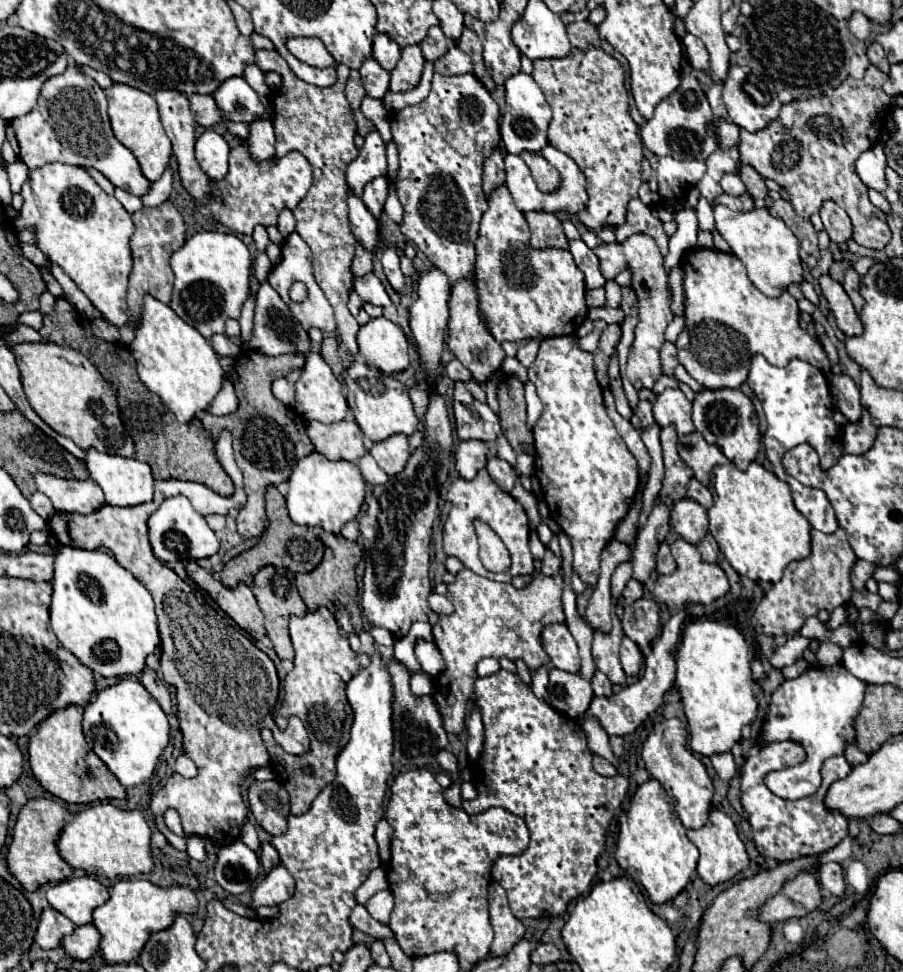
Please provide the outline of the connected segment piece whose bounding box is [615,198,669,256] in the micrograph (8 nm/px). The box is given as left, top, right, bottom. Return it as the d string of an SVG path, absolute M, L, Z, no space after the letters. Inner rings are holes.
M633 198L627 206L627 218L625 218L625 224L621 224L617 230L615 230L615 236L619 242L627 240L631 234L637 234L637 232L645 232L649 236L653 236L653 240L657 242L661 254L665 256L667 254L667 240L669 236L663 232L663 226L661 226L661 220L657 220L651 210L639 200L639 198Z

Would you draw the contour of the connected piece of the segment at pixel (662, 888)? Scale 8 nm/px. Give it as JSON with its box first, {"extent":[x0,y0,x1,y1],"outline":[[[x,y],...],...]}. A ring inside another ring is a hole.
{"extent":[615,778,699,904],"outline":[[[653,778],[641,784],[631,800],[627,820],[619,828],[615,858],[633,880],[643,884],[653,904],[671,902],[681,890],[685,890],[691,876],[695,874],[699,850],[685,836],[685,832],[687,828],[675,814],[675,802],[663,790],[663,786]]]}

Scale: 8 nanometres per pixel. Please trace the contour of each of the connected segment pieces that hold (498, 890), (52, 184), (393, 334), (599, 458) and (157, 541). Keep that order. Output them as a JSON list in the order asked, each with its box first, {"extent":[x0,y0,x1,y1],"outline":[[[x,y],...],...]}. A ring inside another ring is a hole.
[{"extent":[489,882,525,956],"outline":[[[491,882],[489,886],[489,916],[491,926],[495,930],[495,938],[491,944],[491,954],[505,956],[525,934],[525,926],[511,914],[509,902],[505,898],[505,890]]]},{"extent":[13,162,135,326],"outline":[[[49,162],[47,166],[29,170],[27,184],[31,190],[25,194],[23,190],[23,208],[19,216],[13,220],[15,230],[33,230],[37,248],[57,264],[75,284],[77,288],[95,304],[95,308],[103,314],[107,322],[113,326],[125,326],[129,322],[127,314],[127,278],[131,272],[131,248],[129,238],[135,232],[131,222],[131,214],[121,206],[115,196],[109,196],[101,190],[101,186],[93,180],[93,176],[81,166],[69,166],[61,162]]]},{"extent":[357,318,411,374],"outline":[[[373,318],[359,328],[357,334],[359,354],[369,366],[385,374],[397,374],[411,364],[411,342],[401,330],[387,318]]]},{"extent":[529,336,639,584],"outline":[[[555,336],[541,342],[541,350],[529,368],[529,376],[537,386],[543,402],[543,414],[533,426],[535,436],[535,474],[541,482],[551,518],[563,528],[573,544],[573,570],[583,582],[595,584],[599,574],[599,554],[613,538],[617,524],[627,514],[629,504],[639,486],[639,466],[627,450],[623,438],[615,430],[603,406],[601,386],[593,370],[593,354],[577,348],[573,336]]]},{"extent":[149,496,219,562],"outline":[[[171,496],[167,498],[155,514],[151,514],[149,522],[149,542],[155,552],[155,556],[163,562],[175,562],[175,560],[199,560],[209,558],[219,550],[215,532],[207,526],[205,518],[193,510],[191,502],[185,496]]]}]

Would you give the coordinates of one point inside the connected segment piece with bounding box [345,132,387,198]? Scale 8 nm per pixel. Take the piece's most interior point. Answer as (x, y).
(371, 163)

